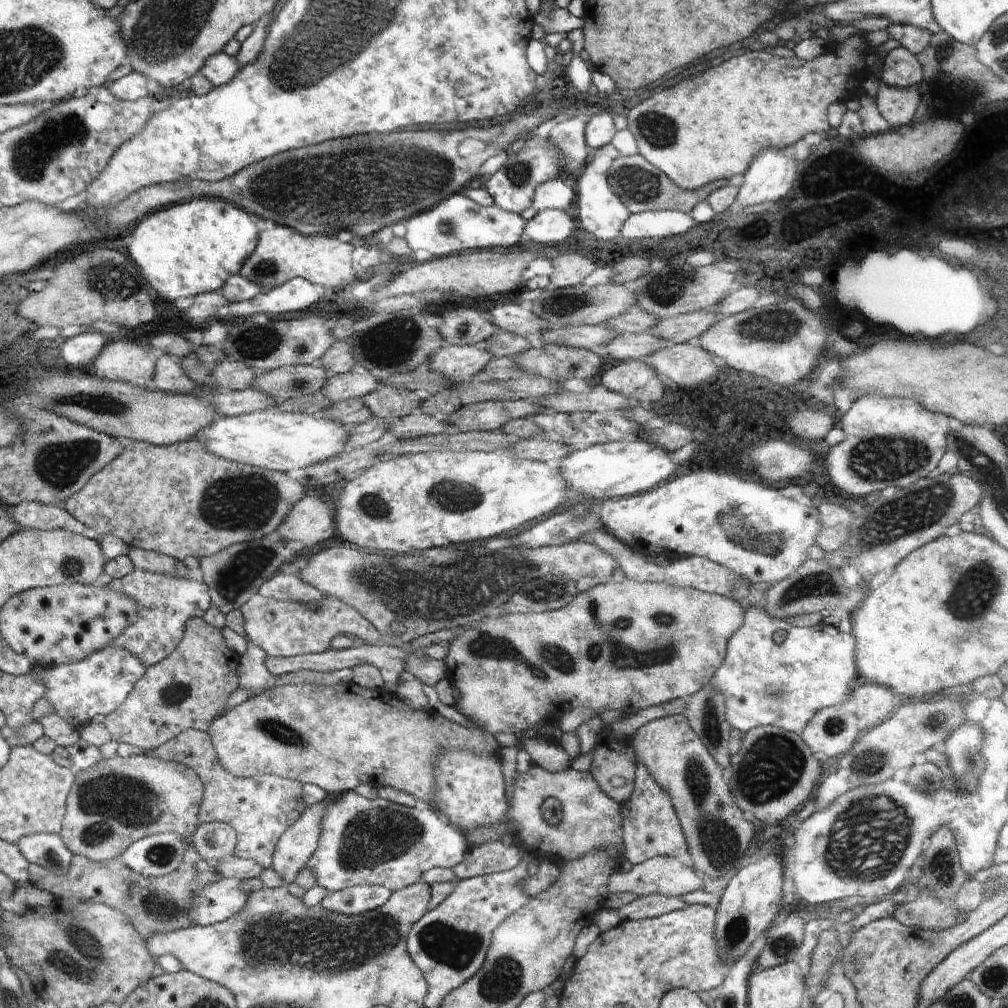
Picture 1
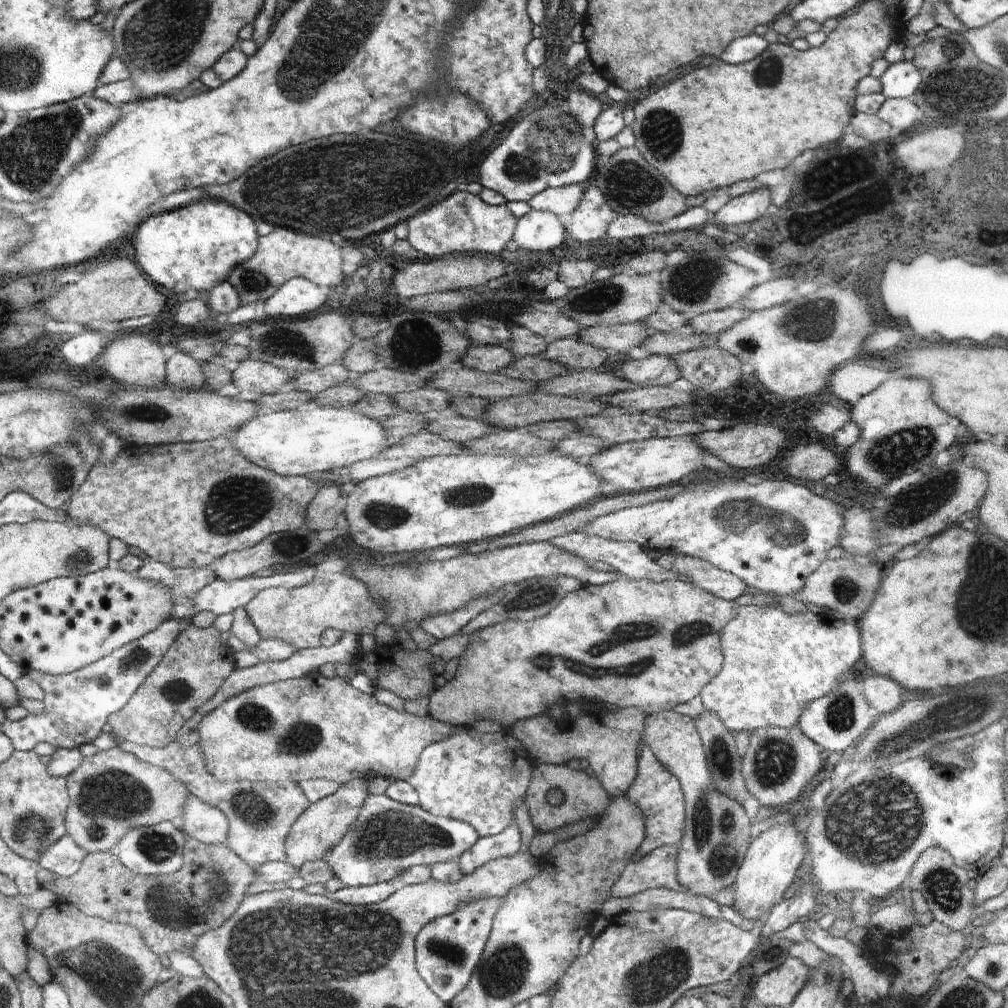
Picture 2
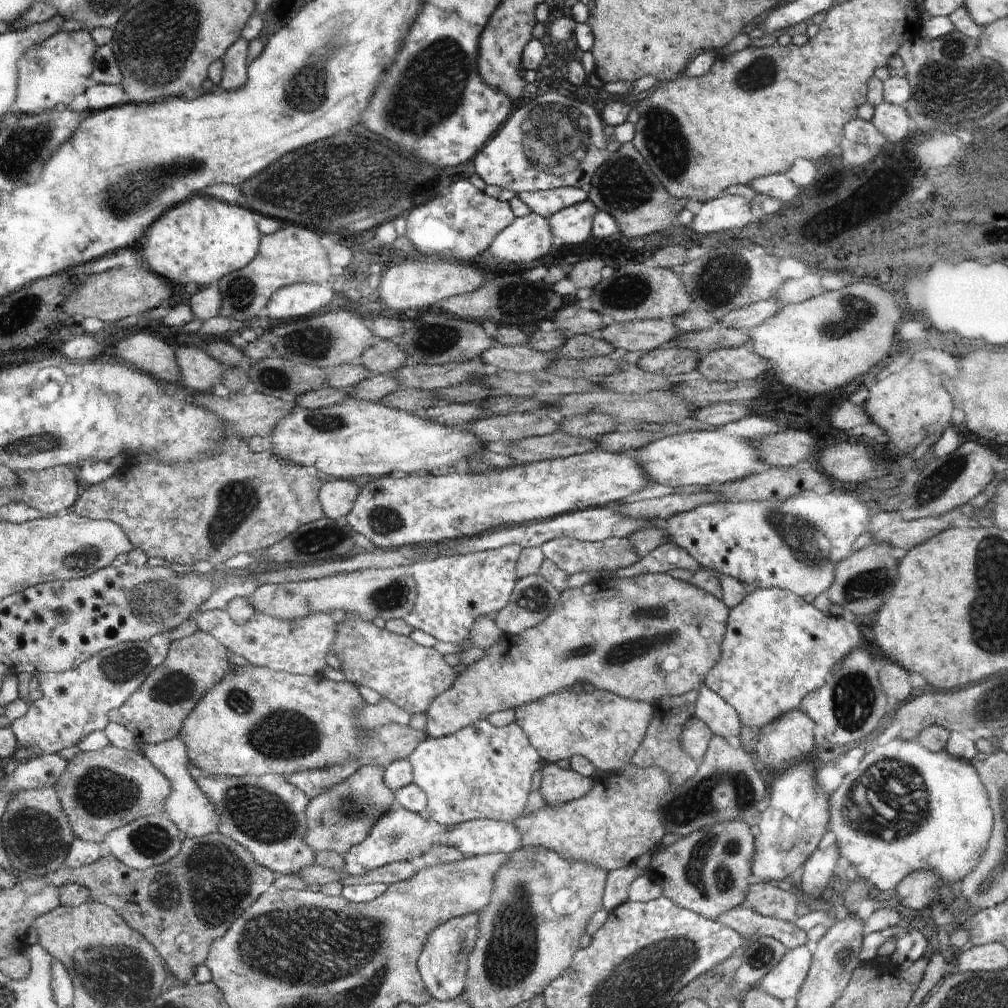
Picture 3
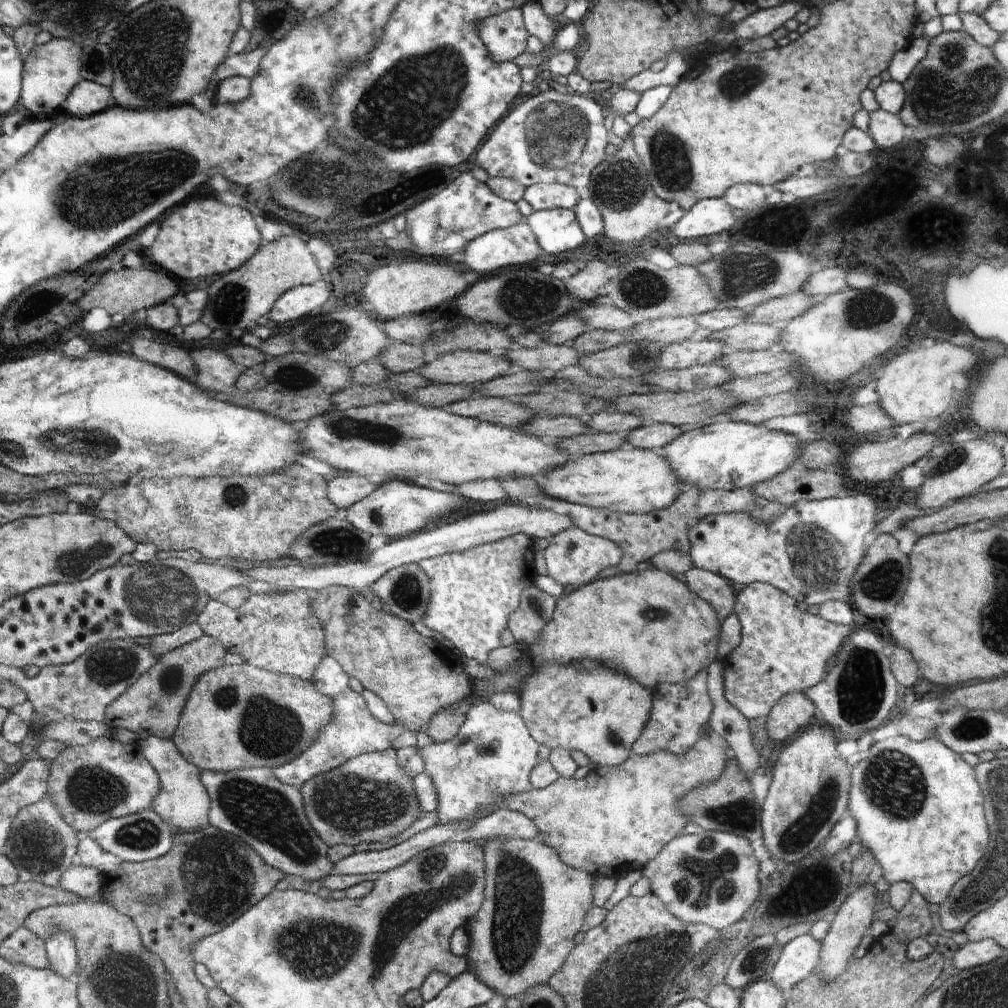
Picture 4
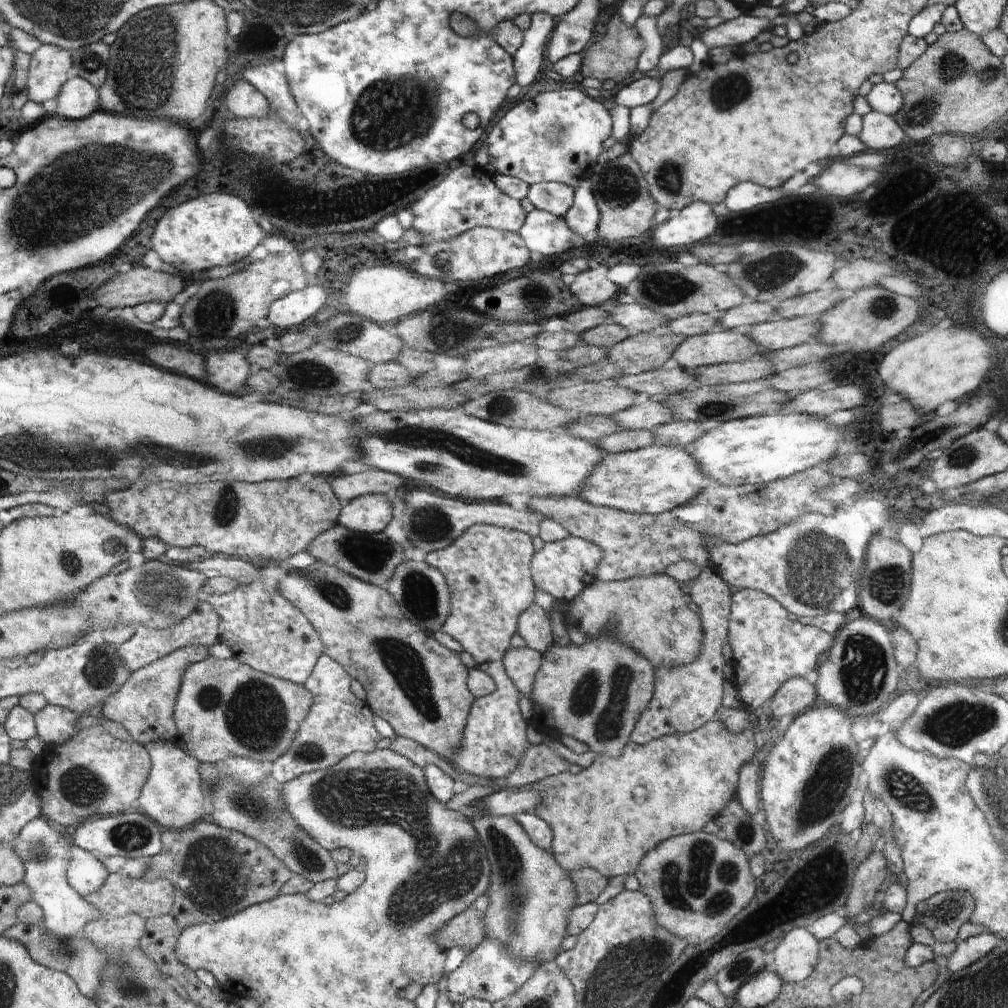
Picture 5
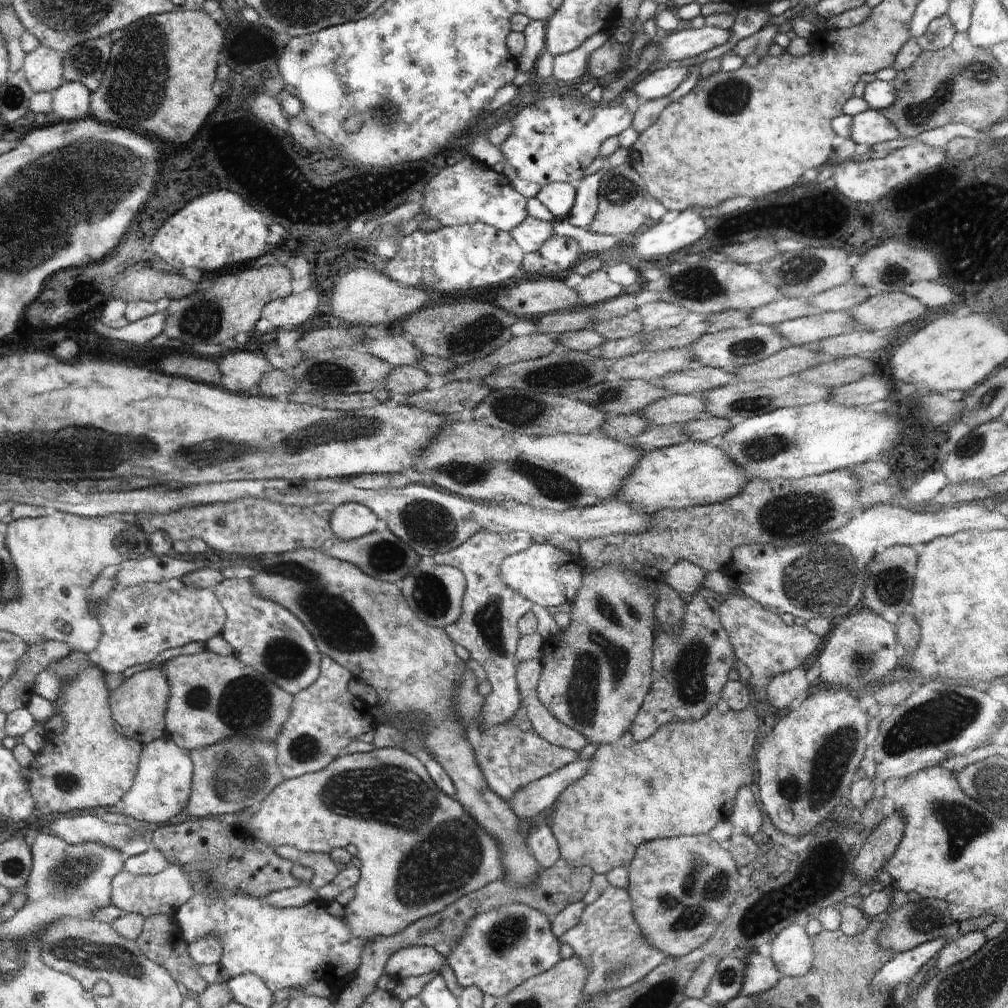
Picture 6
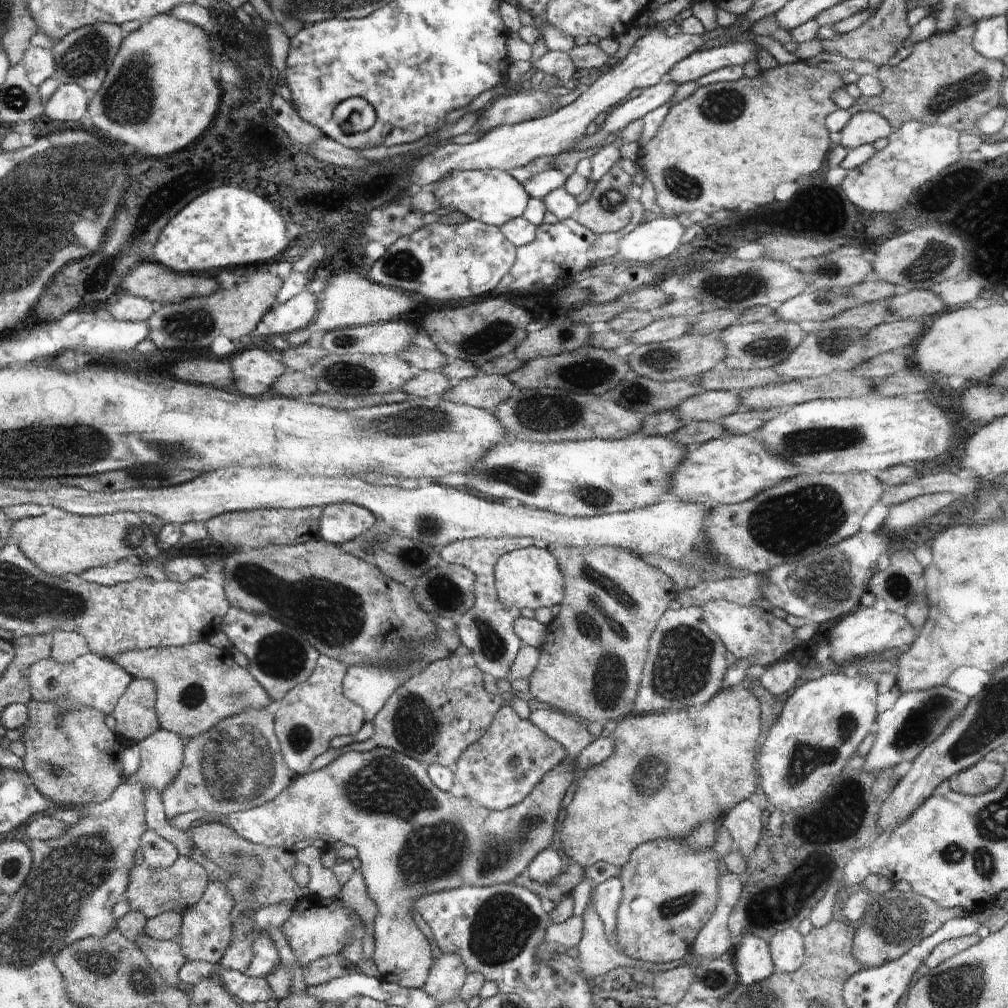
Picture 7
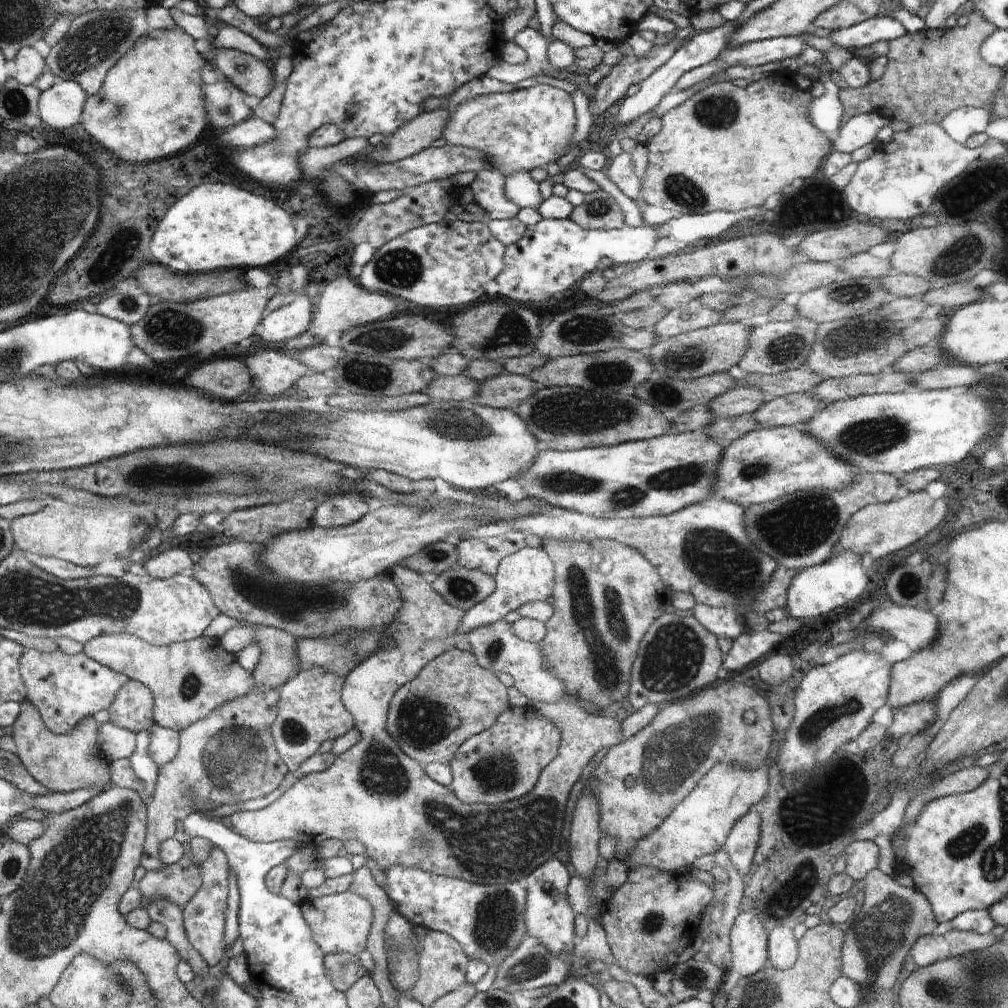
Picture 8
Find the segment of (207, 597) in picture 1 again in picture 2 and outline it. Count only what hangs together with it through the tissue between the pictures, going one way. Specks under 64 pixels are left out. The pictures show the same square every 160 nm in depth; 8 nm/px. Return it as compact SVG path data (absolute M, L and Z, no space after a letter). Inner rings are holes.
M154 559L142 565L136 574L142 579L161 583L172 591L174 610L170 618L177 621L195 616L198 612L195 606L197 594L216 578L213 566L172 567Z

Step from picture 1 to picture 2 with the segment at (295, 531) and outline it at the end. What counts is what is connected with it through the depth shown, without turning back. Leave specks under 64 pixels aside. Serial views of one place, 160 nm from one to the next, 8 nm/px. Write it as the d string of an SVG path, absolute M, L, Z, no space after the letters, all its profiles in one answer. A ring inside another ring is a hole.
M320 485L317 495L307 506L305 512L305 526L313 531L332 529L336 527L339 511L339 502L346 494L347 488L338 489L334 485Z

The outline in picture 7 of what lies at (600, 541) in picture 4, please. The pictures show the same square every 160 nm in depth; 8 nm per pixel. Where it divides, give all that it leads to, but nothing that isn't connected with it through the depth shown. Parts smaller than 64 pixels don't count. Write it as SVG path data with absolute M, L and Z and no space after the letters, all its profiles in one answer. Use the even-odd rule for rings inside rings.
M522 547L510 551L497 561L496 570L497 597L503 607L526 607L536 610L561 604L565 595L564 581L557 558L547 549L539 547Z

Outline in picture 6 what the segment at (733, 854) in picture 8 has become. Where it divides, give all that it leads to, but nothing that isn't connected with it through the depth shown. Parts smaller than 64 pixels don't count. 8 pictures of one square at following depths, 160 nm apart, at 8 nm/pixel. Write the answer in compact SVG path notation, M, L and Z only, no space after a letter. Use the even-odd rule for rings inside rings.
M746 785L737 794L736 804L729 821L735 831L750 835L758 832L765 819L765 813L760 806L755 788Z

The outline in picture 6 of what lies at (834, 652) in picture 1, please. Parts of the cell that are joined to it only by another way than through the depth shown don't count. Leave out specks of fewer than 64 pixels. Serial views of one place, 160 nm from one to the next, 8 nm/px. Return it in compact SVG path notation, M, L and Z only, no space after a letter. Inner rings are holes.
M734 592L722 601L721 604L722 626L729 631L731 642L737 651L737 657L740 661L742 670L745 673L744 680L748 686L763 686L772 681L772 678L779 674L791 671L792 668L798 668L804 664L804 660L816 652L816 648L820 648L820 638L809 629L808 626L798 626L794 624L786 624L782 621L780 615L775 611L768 610L761 603L756 602L748 595Z

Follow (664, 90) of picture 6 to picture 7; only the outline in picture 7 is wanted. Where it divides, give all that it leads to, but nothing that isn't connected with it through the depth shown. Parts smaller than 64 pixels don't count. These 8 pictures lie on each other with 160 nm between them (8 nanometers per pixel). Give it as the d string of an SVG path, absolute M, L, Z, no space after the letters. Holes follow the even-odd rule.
M724 42L710 49L700 49L684 60L677 62L668 72L668 78L678 86L690 80L710 74L716 69L732 65L744 65L749 60L756 60L755 52L762 47L754 42Z

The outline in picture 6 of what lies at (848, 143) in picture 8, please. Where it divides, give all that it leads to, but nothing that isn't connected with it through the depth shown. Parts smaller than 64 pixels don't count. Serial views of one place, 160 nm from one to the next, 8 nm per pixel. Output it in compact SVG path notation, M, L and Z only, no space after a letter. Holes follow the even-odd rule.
M866 109L852 117L850 138L856 144L868 144L874 147L880 142L890 142L900 137L896 125L879 110Z

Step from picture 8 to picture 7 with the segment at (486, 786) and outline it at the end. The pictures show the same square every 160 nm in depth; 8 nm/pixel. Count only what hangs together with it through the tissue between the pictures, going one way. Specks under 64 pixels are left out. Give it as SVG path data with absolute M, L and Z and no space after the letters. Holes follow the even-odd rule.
M502 706L485 736L470 745L455 765L454 772L464 788L464 794L476 804L491 811L506 810L521 803L540 784L546 773L565 761L567 750L556 739L550 738L529 719L522 720L511 706Z

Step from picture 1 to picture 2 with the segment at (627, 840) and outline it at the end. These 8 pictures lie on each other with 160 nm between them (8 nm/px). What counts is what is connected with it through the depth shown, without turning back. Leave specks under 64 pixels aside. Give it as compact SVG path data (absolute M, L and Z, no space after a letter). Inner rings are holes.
M643 740L640 746L642 752L637 764L637 778L625 796L644 812L646 838L637 852L645 855L662 845L680 844L684 837L685 795L679 778L658 760L652 748Z

